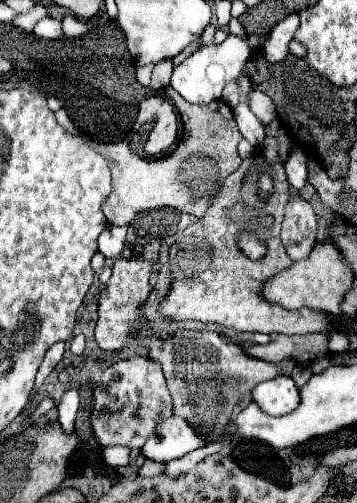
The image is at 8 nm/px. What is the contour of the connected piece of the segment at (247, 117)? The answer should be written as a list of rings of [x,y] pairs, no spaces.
[[[241,102],[237,108],[233,108],[233,114],[237,118],[237,126],[239,126],[243,138],[249,144],[259,146],[265,138],[265,126],[259,122],[259,118],[249,110],[249,106],[245,102]]]

